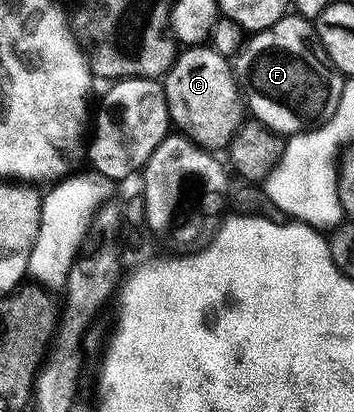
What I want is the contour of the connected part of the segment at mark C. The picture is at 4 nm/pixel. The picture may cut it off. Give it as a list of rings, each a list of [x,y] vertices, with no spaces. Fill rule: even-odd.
[[[210,44],[185,47],[164,76],[164,85],[171,123],[203,150],[219,152],[229,147],[243,124],[244,94],[240,86],[238,90],[239,79],[231,59],[212,47]]]

